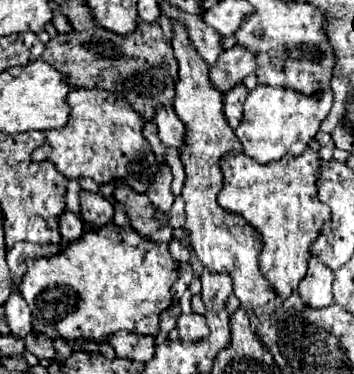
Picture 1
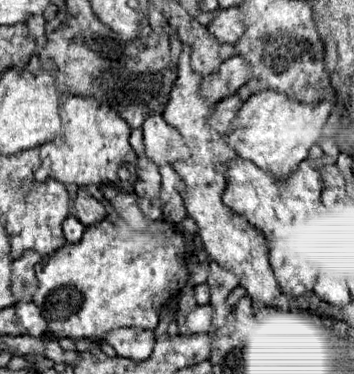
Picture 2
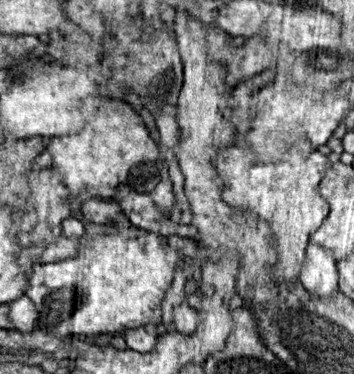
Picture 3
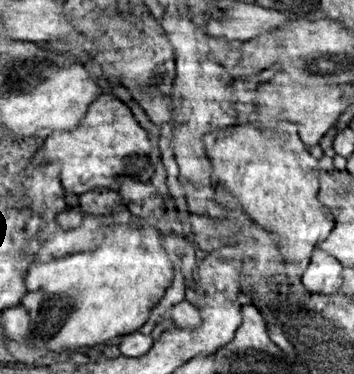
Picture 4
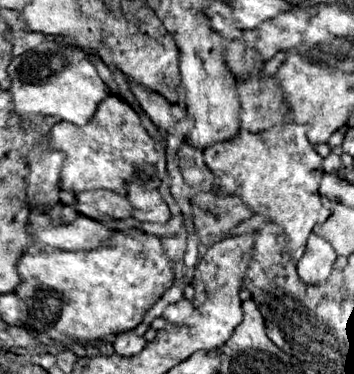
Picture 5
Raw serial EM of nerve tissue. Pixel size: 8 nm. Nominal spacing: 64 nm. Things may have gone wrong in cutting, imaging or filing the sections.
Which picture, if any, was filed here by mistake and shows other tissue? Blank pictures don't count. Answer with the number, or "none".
none

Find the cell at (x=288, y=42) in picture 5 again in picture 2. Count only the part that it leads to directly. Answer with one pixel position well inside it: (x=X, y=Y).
(x=233, y=74)

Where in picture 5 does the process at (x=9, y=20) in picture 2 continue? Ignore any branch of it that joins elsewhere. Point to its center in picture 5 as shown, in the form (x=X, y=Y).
(x=55, y=11)

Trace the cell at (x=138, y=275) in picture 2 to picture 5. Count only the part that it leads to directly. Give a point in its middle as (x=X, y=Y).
(x=71, y=297)

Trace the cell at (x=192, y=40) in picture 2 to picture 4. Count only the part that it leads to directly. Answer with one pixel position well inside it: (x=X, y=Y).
(x=228, y=57)

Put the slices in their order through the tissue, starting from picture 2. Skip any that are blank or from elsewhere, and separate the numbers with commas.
2, 1, 3, 4, 5

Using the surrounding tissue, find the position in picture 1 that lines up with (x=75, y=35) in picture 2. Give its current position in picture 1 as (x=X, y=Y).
(x=71, y=40)

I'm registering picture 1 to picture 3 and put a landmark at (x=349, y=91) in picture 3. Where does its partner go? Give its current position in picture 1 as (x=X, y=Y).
(x=340, y=85)

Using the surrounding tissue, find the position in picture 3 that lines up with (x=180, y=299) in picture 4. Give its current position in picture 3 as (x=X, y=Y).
(x=179, y=301)

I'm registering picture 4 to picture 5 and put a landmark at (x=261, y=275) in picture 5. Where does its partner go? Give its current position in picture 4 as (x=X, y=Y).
(x=262, y=283)

